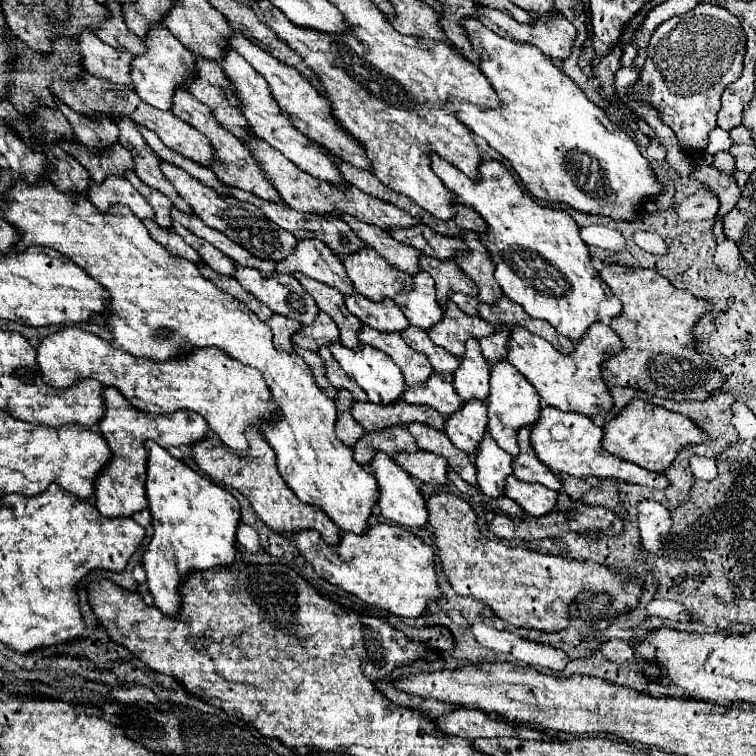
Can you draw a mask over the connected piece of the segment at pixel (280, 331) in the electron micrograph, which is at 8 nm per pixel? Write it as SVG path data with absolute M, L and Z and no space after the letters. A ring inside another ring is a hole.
M273 315L267 323L273 331L273 343L275 343L275 349L283 349L287 353L293 353L293 341L291 341L291 335L297 333L297 329L301 329L301 323L299 321L293 321L289 317L283 317L283 315Z

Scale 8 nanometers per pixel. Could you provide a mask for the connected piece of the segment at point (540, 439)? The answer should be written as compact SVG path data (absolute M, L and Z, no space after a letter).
M543 407L541 419L531 427L531 445L537 457L557 475L567 473L577 479L583 479L583 477L619 479L625 483L645 485L653 489L669 487L669 479L663 473L649 473L647 469L631 465L629 461L621 461L619 457L605 451L601 441L603 441L603 429L597 427L589 417L581 413L563 413L563 411L557 411L555 407Z

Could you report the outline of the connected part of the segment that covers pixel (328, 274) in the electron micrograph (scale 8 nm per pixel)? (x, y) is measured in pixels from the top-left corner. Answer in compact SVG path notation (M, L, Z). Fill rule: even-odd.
M317 239L299 241L297 249L285 261L277 263L277 273L281 275L293 275L297 271L337 289L343 297L357 293L341 261Z

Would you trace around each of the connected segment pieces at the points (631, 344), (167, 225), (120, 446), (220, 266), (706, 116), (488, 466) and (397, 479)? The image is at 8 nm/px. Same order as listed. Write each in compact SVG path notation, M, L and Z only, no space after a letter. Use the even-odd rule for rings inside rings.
M607 265L599 275L623 303L623 313L611 321L611 329L625 343L625 351L613 355L601 367L601 375L609 387L633 387L673 401L705 401L725 385L725 377L703 355L697 355L695 347L693 329L713 309L707 299L675 289L653 269Z
M129 173L127 179L133 183L133 187L135 187L135 189L149 201L149 205L153 207L157 225L163 227L163 229L171 229L171 209L173 209L173 203L169 201L169 197L165 197L163 193L147 187L143 181L139 181L139 179L135 177L135 173Z
M105 387L103 395L105 395L107 411L97 427L99 427L99 433L107 439L113 459L109 461L105 471L97 477L97 485L95 485L97 509L103 513L103 517L109 517L109 519L131 517L133 513L147 509L147 497L145 497L147 449L145 449L145 441L155 441L157 445L161 445L165 449L193 445L193 443L209 437L211 429L193 411L177 411L173 415L151 415L151 413L141 413L139 409L133 409L133 405L129 405L129 401L125 401L123 393L119 393L117 389Z
M203 243L203 247L197 249L201 259L213 269L217 271L219 275L227 275L227 277L233 277L235 275L235 263L229 261L229 257L221 255L217 249L213 249L209 243Z
M699 5L693 11L673 17L665 21L651 37L649 43L649 55L645 59L645 67L641 71L641 77L637 85L631 89L631 97L639 101L647 101L661 113L661 121L669 125L683 151L705 151L709 141L709 131L717 127L717 111L721 109L721 93L727 85L739 79L743 69L743 57L745 57L745 31L741 29L741 23L735 15L731 15L727 9L717 5Z
M489 435L483 437L479 445L479 453L475 457L479 489L487 497L505 497L505 481L513 475L513 457L505 453Z
M377 453L373 457L373 461L369 463L377 483L379 483L379 509L381 509L381 515L393 523L399 523L401 527L411 527L411 529L427 529L429 521L427 521L427 505L425 505L425 499L423 499L423 493L421 489L413 483L411 475L405 473L391 457L387 457L385 453Z

